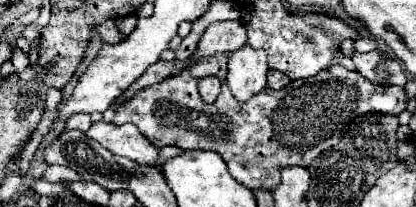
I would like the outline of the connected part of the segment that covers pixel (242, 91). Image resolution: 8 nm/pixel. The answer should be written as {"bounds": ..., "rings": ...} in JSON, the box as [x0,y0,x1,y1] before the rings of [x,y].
{"bounds":[227,44,267,102],"rings":[[[245,44],[241,50],[229,54],[227,86],[241,102],[249,100],[267,86],[267,54]]]}

